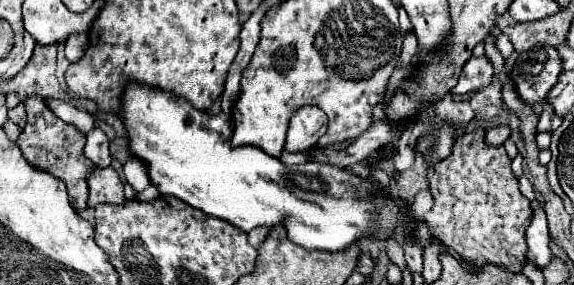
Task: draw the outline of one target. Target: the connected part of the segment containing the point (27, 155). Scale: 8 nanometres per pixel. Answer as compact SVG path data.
M30 97L26 103L26 127L22 129L20 137L18 137L18 147L24 155L24 159L40 169L46 171L58 179L62 179L66 183L68 189L68 197L70 203L74 207L76 213L82 213L88 205L88 175L92 175L92 171L96 169L96 165L84 155L84 143L86 143L86 135L82 131L78 131L74 125L62 121L60 117L56 117L48 105L44 103L42 97Z

